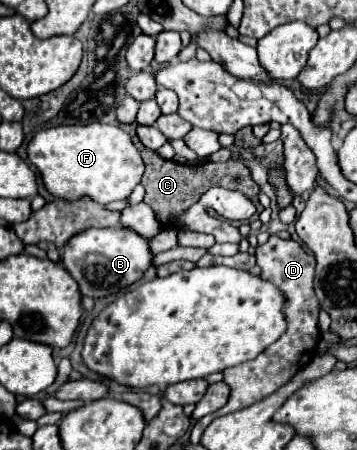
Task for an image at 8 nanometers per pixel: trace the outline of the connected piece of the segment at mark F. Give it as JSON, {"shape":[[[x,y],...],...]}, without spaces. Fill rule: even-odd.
{"shape":[[[100,121],[88,125],[58,125],[38,131],[28,143],[28,157],[42,173],[46,189],[56,197],[70,201],[84,195],[104,205],[126,199],[144,173],[144,161],[130,135],[118,125]]]}

